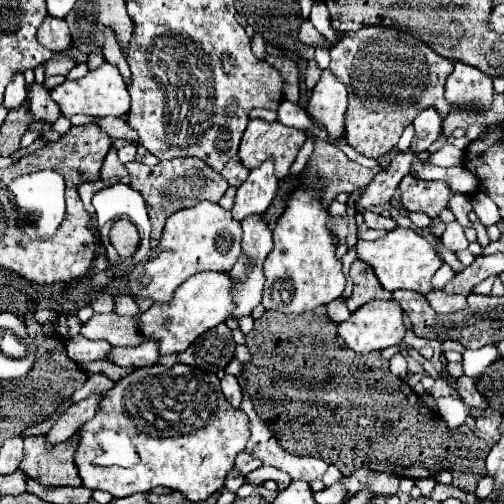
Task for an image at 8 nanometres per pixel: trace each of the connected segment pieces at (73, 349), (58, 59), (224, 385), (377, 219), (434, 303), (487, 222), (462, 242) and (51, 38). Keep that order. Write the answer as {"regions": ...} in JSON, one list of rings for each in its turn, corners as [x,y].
{"regions":[[[[81,334],[67,340],[67,344],[65,344],[67,356],[73,358],[73,362],[79,362],[79,364],[91,362],[91,360],[103,360],[107,356],[107,350],[111,350],[111,346],[107,346],[107,342],[87,340]]],[[[55,54],[55,56],[51,58],[51,64],[45,66],[45,76],[47,76],[47,78],[57,76],[57,74],[65,76],[73,66],[77,66],[77,62],[75,62],[71,56],[67,56],[67,54]]],[[[225,376],[225,378],[221,380],[221,390],[223,390],[227,402],[229,402],[233,408],[239,410],[239,408],[241,408],[241,398],[243,398],[243,394],[237,378],[235,378],[235,376]]],[[[365,212],[363,216],[365,216],[365,224],[373,230],[389,230],[391,232],[391,230],[397,228],[395,218],[383,218],[383,216],[373,214],[373,212]]],[[[431,290],[427,296],[427,302],[431,304],[433,310],[449,314],[449,312],[457,312],[463,310],[467,306],[467,298],[459,298],[459,296],[451,296],[443,290]]],[[[485,192],[475,194],[475,196],[471,198],[471,202],[473,202],[473,212],[477,214],[479,222],[481,222],[485,228],[489,228],[491,224],[497,224],[497,222],[501,220],[499,208],[495,206],[495,202],[493,202]]],[[[459,222],[447,224],[441,240],[443,240],[443,244],[445,244],[449,250],[453,250],[453,252],[455,252],[455,250],[463,250],[463,248],[469,246],[469,242],[467,242],[467,238],[465,238],[465,232],[463,232],[463,228],[461,228]]],[[[47,16],[41,28],[37,30],[37,40],[51,52],[63,52],[71,46],[71,36],[65,20]]]]}

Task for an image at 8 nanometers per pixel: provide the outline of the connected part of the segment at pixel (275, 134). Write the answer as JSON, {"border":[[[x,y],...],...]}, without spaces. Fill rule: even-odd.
{"border":[[[249,120],[241,146],[239,158],[245,168],[253,170],[267,158],[275,162],[275,176],[283,178],[289,172],[299,148],[305,142],[305,132],[283,126],[279,122],[263,122],[263,120]]]}

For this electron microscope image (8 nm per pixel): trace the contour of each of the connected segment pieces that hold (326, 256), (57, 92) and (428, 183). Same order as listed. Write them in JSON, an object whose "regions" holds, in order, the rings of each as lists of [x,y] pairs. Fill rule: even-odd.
{"regions":[[[[319,178],[315,184],[293,190],[283,216],[277,220],[273,230],[275,248],[269,252],[263,266],[267,280],[261,304],[267,310],[303,314],[329,304],[345,290],[345,276],[341,272],[341,260],[337,258],[337,242],[327,224],[327,208],[321,204],[321,190],[325,184],[325,178]]],[[[103,62],[99,68],[87,72],[87,76],[79,78],[79,80],[65,80],[63,84],[59,84],[57,88],[51,90],[51,98],[59,104],[61,114],[65,118],[71,118],[73,114],[89,114],[89,116],[125,116],[129,112],[131,106],[131,98],[129,92],[123,84],[123,78],[117,70],[117,66]]],[[[411,174],[401,180],[399,192],[399,202],[407,212],[425,212],[429,218],[437,218],[453,196],[453,190],[445,180],[419,180]]]]}

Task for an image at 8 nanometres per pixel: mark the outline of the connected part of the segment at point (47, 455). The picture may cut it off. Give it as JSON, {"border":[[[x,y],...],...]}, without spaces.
{"border":[[[45,436],[25,440],[23,462],[19,470],[29,478],[37,480],[43,488],[59,488],[59,486],[81,486],[79,476],[75,474],[75,438],[61,442],[47,450]]]}

